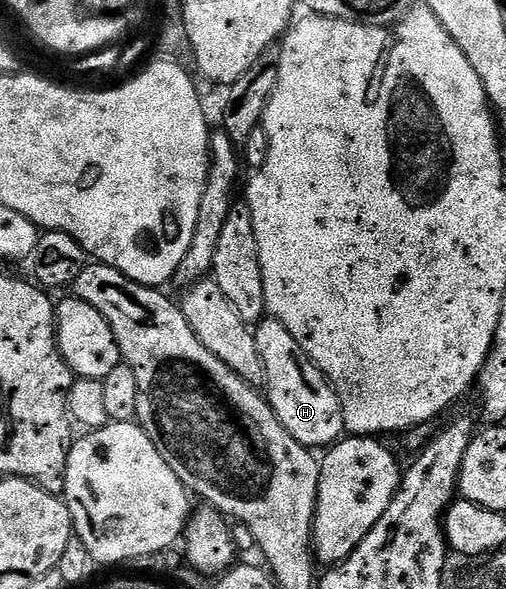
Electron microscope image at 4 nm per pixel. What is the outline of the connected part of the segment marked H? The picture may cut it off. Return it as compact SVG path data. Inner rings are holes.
M272 316L261 319L256 327L253 339L259 348L261 368L263 371L263 393L269 406L275 412L279 424L300 446L328 448L346 433L345 421L341 415L341 402L337 393L329 385L317 365L304 354L300 344Z

